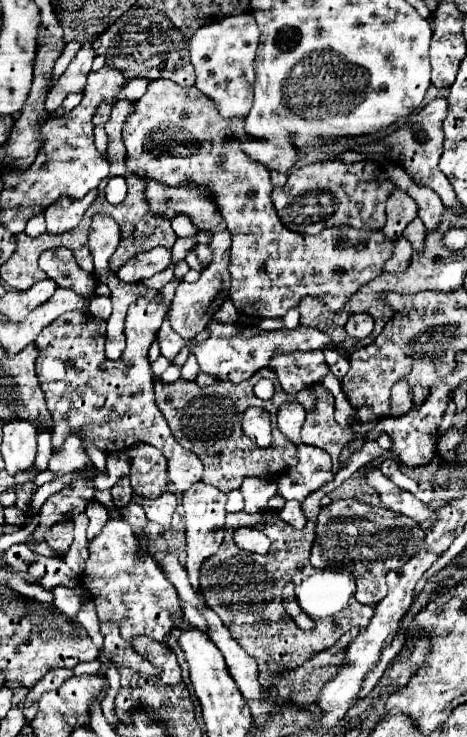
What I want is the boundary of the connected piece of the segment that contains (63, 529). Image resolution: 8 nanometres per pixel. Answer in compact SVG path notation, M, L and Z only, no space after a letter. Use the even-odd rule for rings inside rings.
M65 519L65 521L57 523L51 529L51 533L45 535L45 541L49 543L49 547L53 551L57 551L59 555L65 555L69 545L73 543L73 523L71 523L71 519Z

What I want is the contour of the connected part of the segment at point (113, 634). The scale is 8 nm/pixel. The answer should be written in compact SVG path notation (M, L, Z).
M102 623L100 630L104 637L103 648L99 653L101 658L111 657L117 667L125 665L125 667L139 671L141 675L157 675L159 673L151 663L147 663L133 651L132 645L121 637L116 623Z

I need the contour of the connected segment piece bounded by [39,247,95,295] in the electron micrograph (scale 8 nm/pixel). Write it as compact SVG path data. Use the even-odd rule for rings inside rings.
M65 247L49 249L39 257L39 267L47 273L49 279L53 279L59 287L73 289L79 295L91 293L95 287L95 279L91 273L83 271L77 261L73 259L71 251Z

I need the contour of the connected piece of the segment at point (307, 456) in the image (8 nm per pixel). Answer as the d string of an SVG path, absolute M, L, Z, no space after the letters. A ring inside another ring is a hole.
M297 443L297 465L281 475L277 485L285 499L303 501L329 479L333 479L329 453L313 445Z

